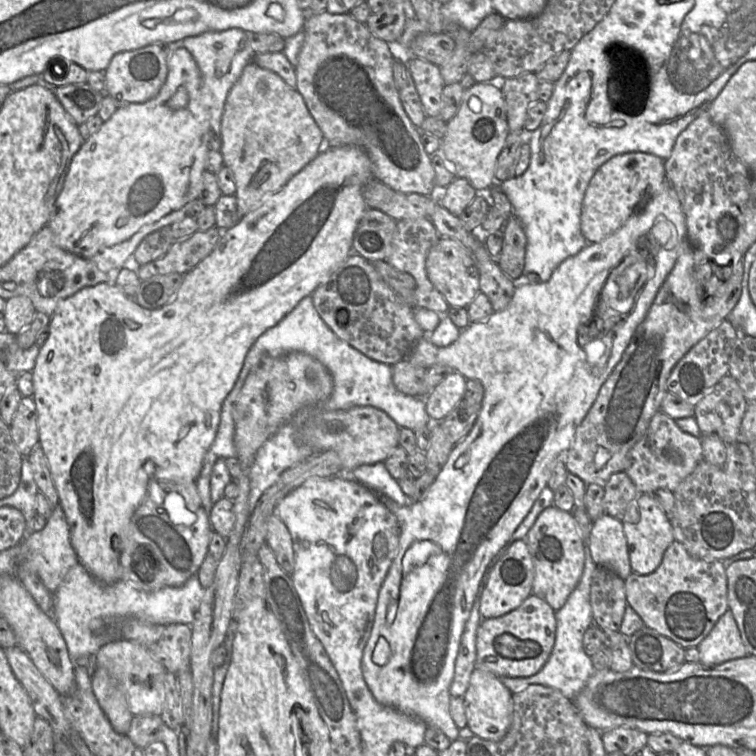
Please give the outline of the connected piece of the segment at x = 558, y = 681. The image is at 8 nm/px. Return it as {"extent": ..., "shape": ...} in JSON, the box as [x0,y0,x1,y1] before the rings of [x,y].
{"extent":[499,545,597,699],"shape":[[[586,545],[582,577],[564,606],[555,612],[555,642],[545,665],[540,671],[529,677],[499,677],[502,683],[512,693],[522,691],[529,685],[539,684],[557,689],[568,699],[573,699],[583,689],[589,678],[595,672],[591,657],[583,649],[583,636],[585,631],[594,623],[590,604],[590,586],[596,569],[597,565],[593,561],[590,550]]]}

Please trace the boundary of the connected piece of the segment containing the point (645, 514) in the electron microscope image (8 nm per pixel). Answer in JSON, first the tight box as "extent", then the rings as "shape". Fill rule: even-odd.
{"extent":[623,494,675,575],"shape":[[[639,494],[630,503],[630,512],[626,511],[623,522],[630,566],[633,573],[648,575],[654,572],[662,562],[665,551],[675,541],[673,528],[666,513],[650,494]]]}

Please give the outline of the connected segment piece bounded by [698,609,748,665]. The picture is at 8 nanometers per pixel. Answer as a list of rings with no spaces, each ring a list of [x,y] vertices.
[[[730,609],[716,622],[710,633],[699,643],[699,662],[717,665],[748,655],[737,623]]]

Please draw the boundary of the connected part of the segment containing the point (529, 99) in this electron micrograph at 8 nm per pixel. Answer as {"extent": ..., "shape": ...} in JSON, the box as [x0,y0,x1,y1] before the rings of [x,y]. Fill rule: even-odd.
{"extent":[499,73,540,133],"shape":[[[535,73],[499,79],[499,86],[506,104],[507,124],[510,133],[524,130],[529,108],[538,100],[540,81]]]}

